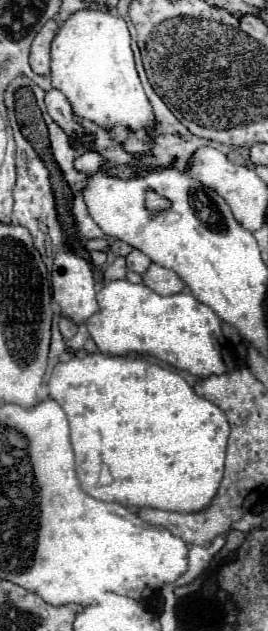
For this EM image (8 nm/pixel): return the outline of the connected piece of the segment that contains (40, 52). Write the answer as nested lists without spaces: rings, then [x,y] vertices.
[[[48,21],[32,41],[30,51],[30,67],[38,75],[50,75],[50,45],[56,37],[60,25],[56,21]]]

